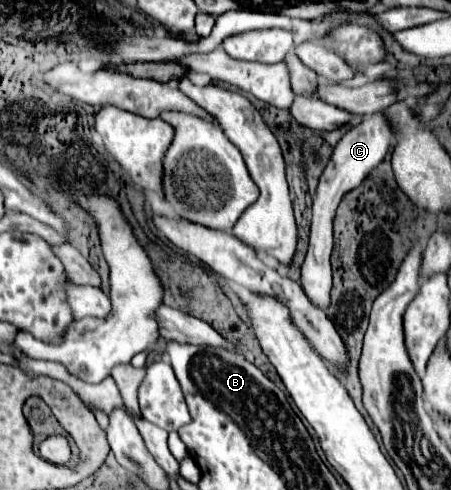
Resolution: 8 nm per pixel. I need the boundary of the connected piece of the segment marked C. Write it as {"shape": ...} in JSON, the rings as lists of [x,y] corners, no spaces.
{"shape":[[[377,112],[371,116],[365,116],[363,122],[359,122],[357,126],[353,126],[335,146],[331,160],[327,162],[321,178],[319,178],[319,186],[317,186],[317,194],[313,200],[313,222],[311,222],[311,234],[309,234],[309,250],[305,256],[305,262],[301,266],[301,288],[307,294],[307,298],[313,302],[313,306],[317,306],[319,310],[327,310],[329,302],[331,302],[331,250],[333,250],[333,216],[337,210],[337,204],[341,200],[341,196],[345,196],[347,192],[355,190],[357,186],[363,184],[363,180],[383,162],[383,158],[387,156],[387,152],[393,148],[395,144],[395,130],[387,118],[387,114]]]}

